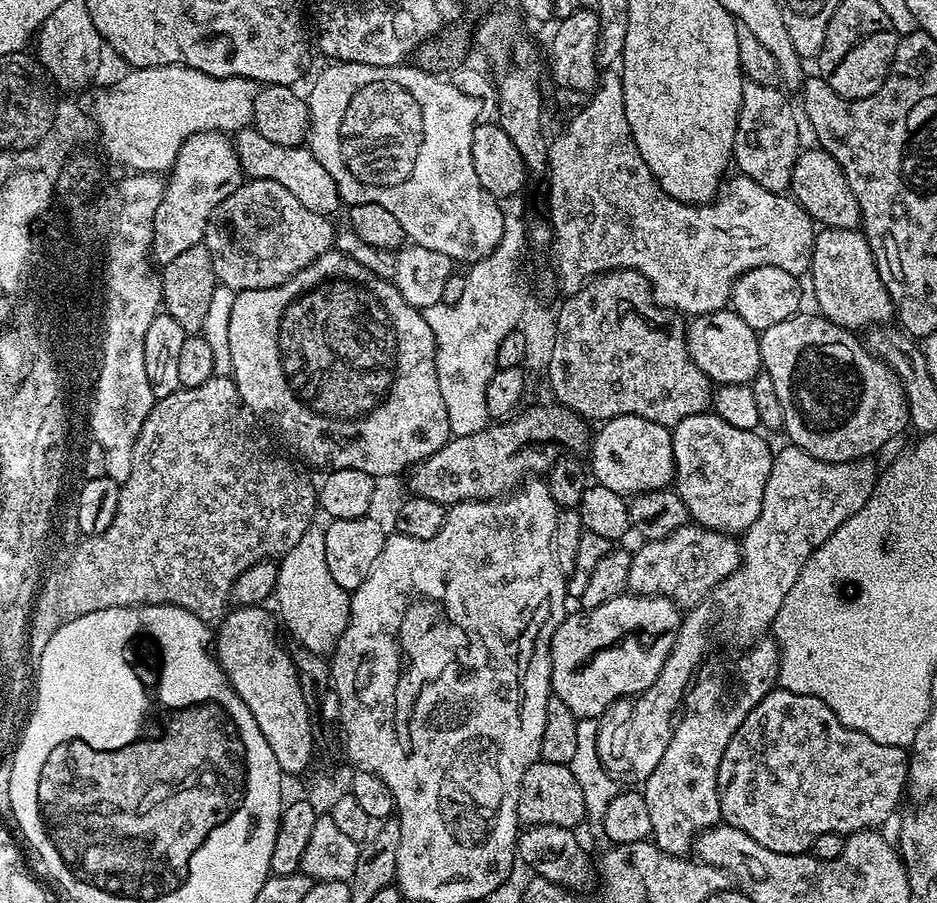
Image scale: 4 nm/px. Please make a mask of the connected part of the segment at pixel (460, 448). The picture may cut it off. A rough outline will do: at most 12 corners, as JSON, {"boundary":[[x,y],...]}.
{"boundary":[[555,402],[449,438],[407,491],[445,506],[503,498],[589,443]]}

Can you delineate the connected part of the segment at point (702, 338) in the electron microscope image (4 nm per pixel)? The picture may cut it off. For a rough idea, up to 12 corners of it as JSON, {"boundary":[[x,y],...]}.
{"boundary":[[737,312],[691,317],[693,362],[721,384],[751,384],[760,338]]}

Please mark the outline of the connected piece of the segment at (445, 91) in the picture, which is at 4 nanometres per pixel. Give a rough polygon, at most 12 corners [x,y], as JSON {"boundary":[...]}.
{"boundary":[[332,62],[307,147],[345,205],[453,262],[505,209],[477,101],[411,63]]}

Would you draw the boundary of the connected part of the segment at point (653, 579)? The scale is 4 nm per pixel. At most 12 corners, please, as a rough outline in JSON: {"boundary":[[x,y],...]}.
{"boundary":[[695,522],[632,552],[627,591],[701,604],[740,568],[735,535]]}

